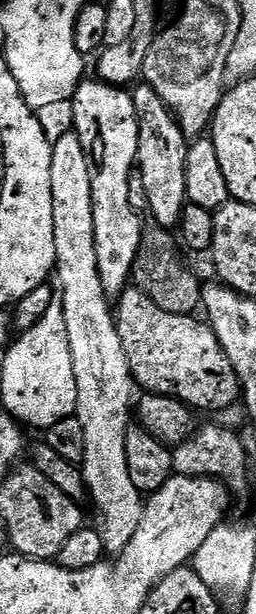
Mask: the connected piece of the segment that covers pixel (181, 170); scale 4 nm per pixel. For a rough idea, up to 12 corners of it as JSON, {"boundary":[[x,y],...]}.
{"boundary":[[147,83],[132,96],[138,179],[159,227],[187,205],[187,135]]}

